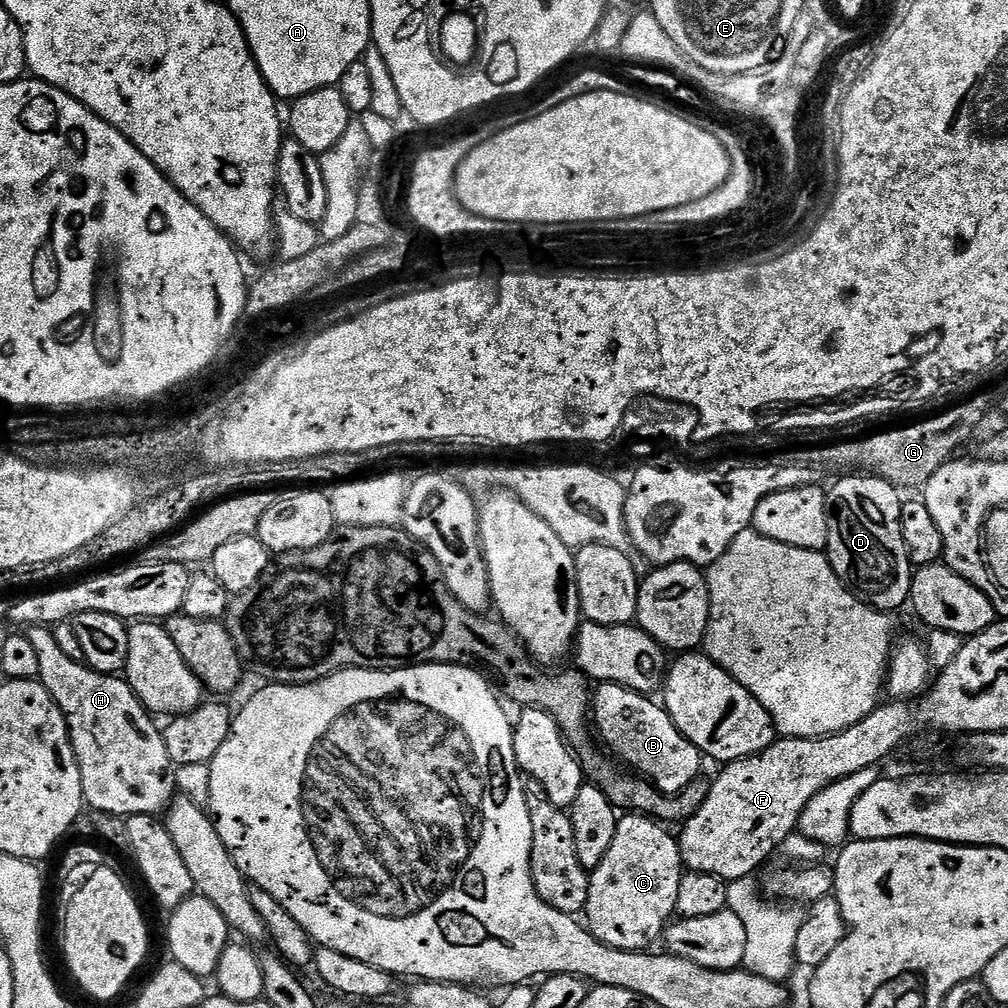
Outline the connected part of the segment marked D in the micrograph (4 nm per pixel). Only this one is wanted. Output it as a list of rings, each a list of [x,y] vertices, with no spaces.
[[[844,474],[826,492],[828,546],[826,555],[838,578],[866,604],[891,613],[909,603],[914,565],[902,538],[901,493],[889,480],[871,474]]]

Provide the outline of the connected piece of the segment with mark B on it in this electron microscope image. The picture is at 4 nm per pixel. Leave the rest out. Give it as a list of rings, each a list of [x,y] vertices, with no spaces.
[[[600,684],[599,687],[595,689],[592,698],[590,716],[594,721],[595,731],[598,733],[602,744],[602,739],[604,739],[605,745],[603,744],[603,747],[605,749],[608,747],[609,750],[607,749],[607,751],[611,753],[617,761],[625,760],[625,762],[628,763],[625,765],[627,765],[629,769],[635,770],[660,792],[664,792],[668,796],[679,796],[682,790],[686,790],[686,786],[690,786],[690,784],[701,775],[700,760],[702,761],[702,753],[684,737],[678,730],[678,726],[674,726],[674,722],[670,718],[668,711],[657,703],[657,701],[655,704],[652,699],[653,697],[651,695],[635,692],[626,686]]]

